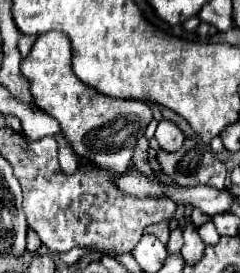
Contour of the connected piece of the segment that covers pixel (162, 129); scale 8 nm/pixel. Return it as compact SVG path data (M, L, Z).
M163 119L163 121L159 121L159 125L157 125L155 139L157 139L157 143L159 143L161 149L165 149L165 151L177 151L177 149L183 145L185 135L181 133L181 129L179 129L175 123Z

